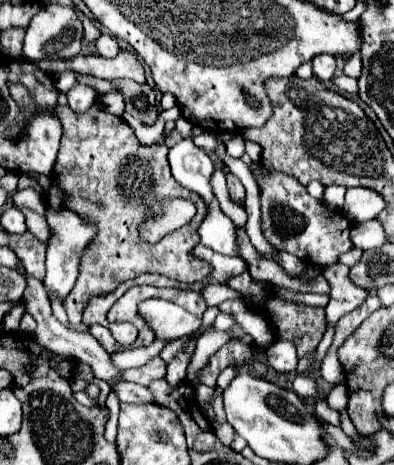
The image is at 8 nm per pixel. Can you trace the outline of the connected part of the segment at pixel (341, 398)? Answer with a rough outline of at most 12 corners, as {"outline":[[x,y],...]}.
{"outline":[[341,384],[334,386],[326,398],[336,411],[347,407],[348,391]]}

